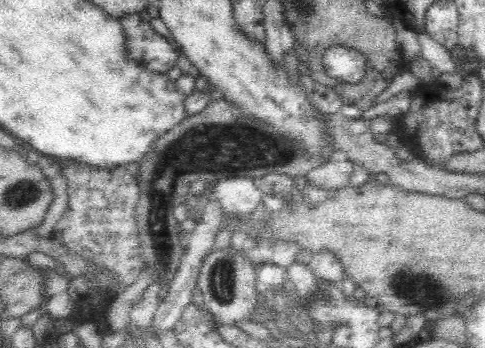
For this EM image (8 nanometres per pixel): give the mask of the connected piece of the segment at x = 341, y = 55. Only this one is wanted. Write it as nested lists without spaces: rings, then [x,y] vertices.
[[[330,45],[321,56],[326,77],[349,84],[360,83],[367,74],[365,53],[349,46]]]

